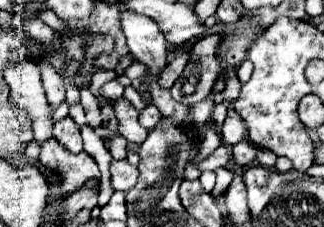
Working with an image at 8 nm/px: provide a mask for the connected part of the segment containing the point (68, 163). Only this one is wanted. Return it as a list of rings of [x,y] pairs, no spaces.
[[[49,137],[41,143],[39,161],[49,171],[61,175],[61,179],[63,179],[61,195],[63,197],[77,191],[85,181],[101,177],[99,167],[91,155],[87,155],[85,151],[81,151],[77,155],[69,155],[69,151],[65,151],[65,147],[61,147],[61,143],[57,143],[57,139],[53,139],[53,137]]]

